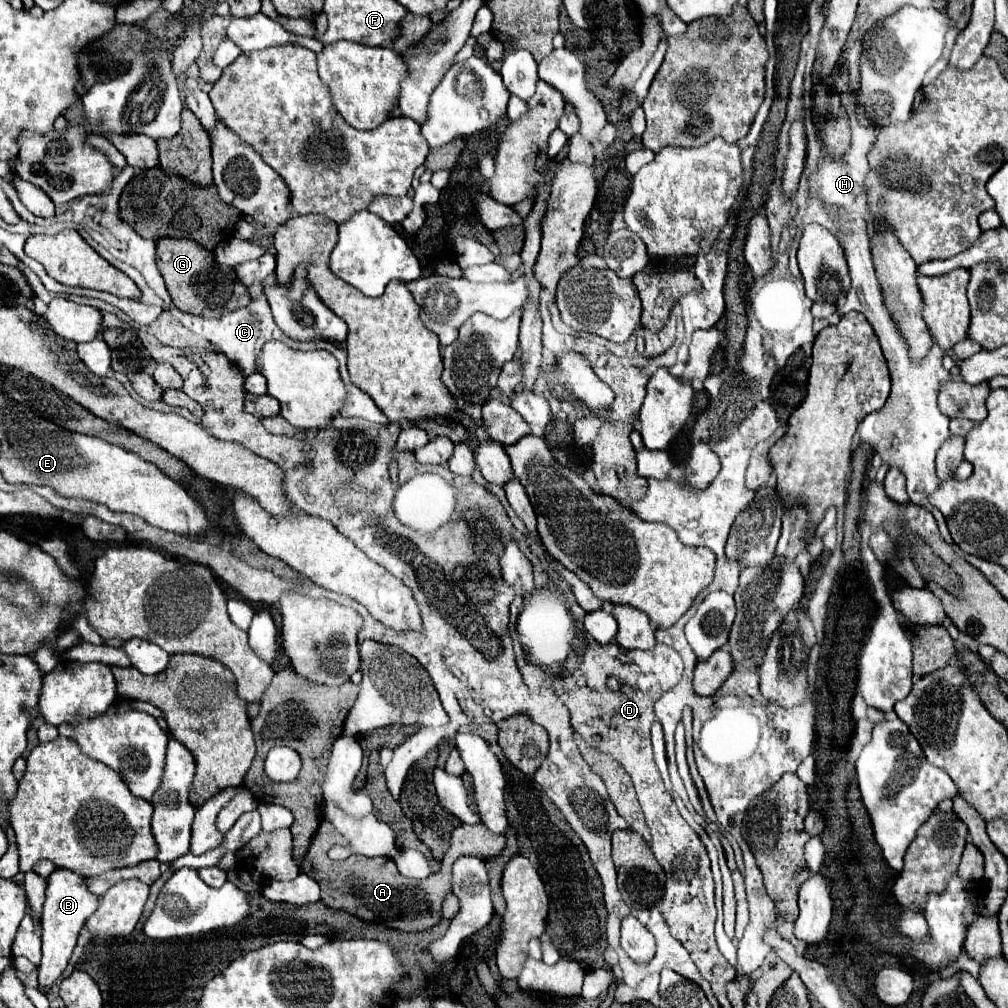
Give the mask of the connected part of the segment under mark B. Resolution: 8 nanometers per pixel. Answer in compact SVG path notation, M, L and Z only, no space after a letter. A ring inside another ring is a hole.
M57 869L47 877L47 901L43 907L43 959L39 965L39 991L47 995L53 987L53 983L61 977L65 971L69 957L77 945L77 937L85 921L97 911L99 905L99 895L89 893L85 885L85 877L77 873L69 873L67 869Z

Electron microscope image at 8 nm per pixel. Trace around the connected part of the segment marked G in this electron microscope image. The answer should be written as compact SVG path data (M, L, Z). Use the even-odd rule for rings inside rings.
M159 239L157 241L157 267L167 283L167 291L175 307L183 313L199 317L221 317L229 311L245 307L251 299L247 287L237 279L235 271L221 265L211 251L189 239Z

